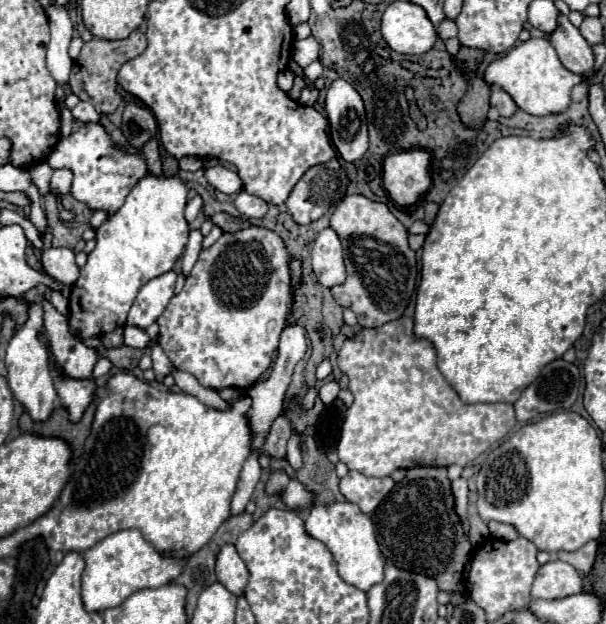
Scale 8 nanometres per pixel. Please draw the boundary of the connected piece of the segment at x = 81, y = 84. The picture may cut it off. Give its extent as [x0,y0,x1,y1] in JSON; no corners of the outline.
[70,30,146,114]

